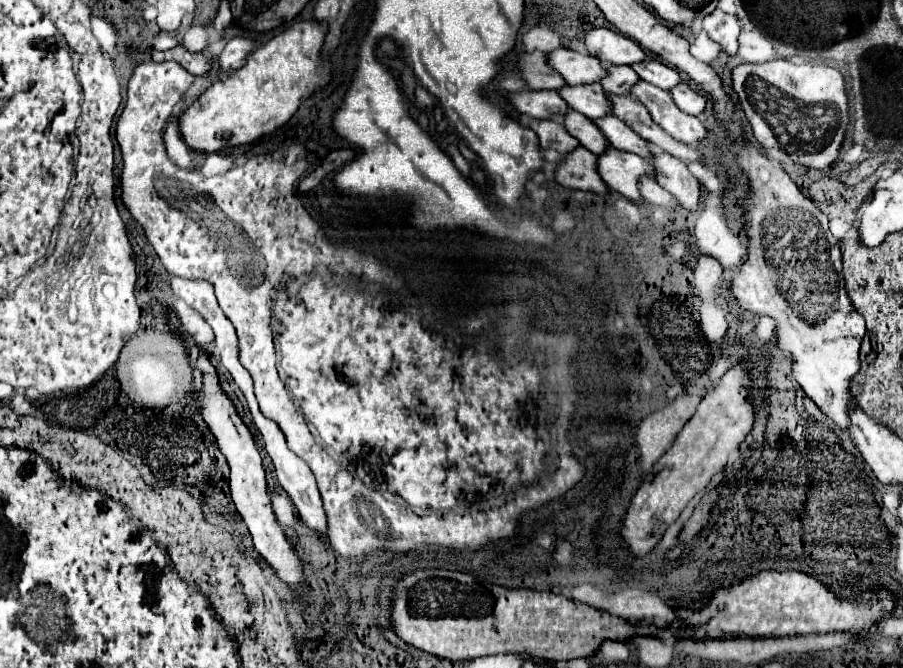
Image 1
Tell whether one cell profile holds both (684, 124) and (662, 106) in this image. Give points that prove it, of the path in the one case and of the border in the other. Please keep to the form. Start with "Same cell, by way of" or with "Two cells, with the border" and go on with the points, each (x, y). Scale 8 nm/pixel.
Same cell, by way of (675, 114)

